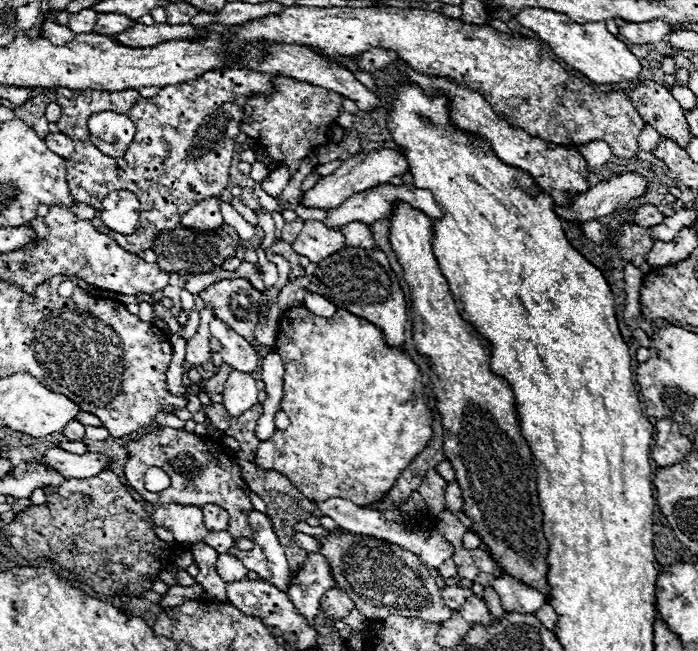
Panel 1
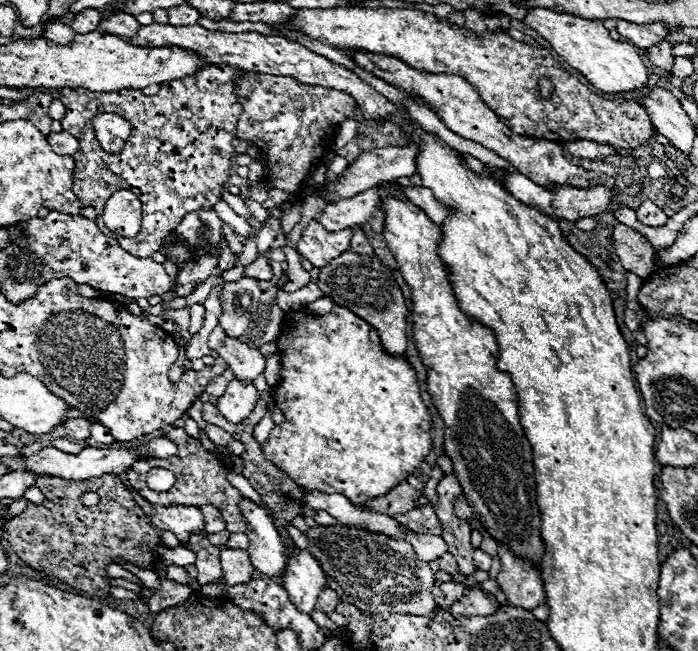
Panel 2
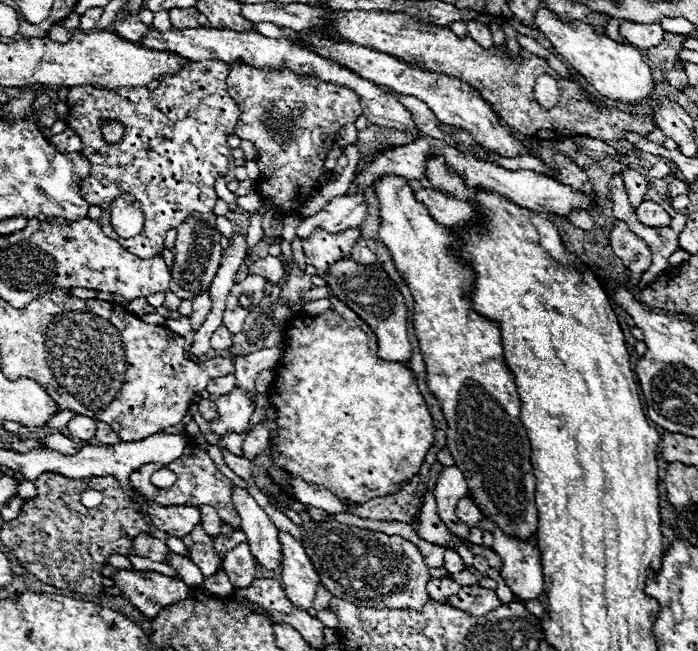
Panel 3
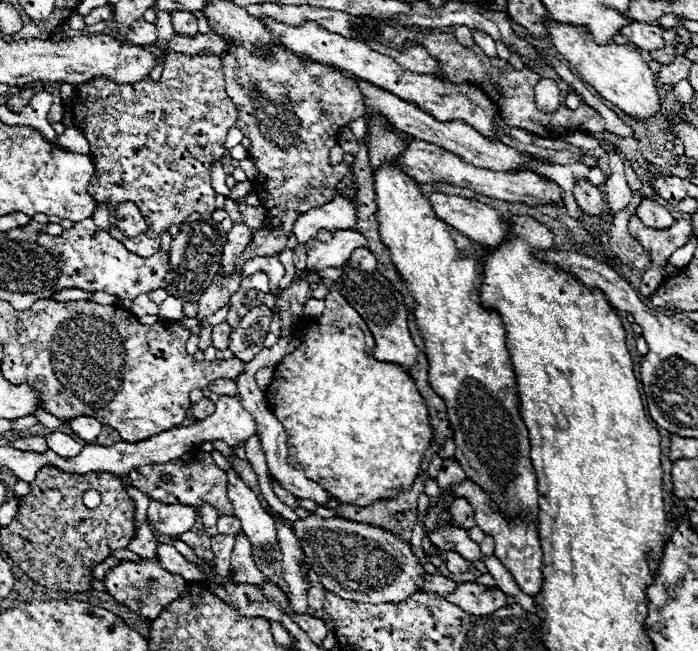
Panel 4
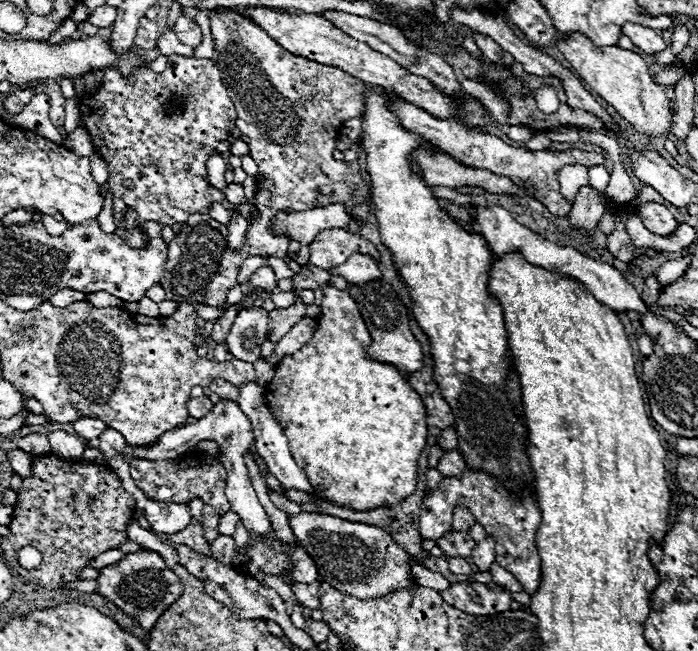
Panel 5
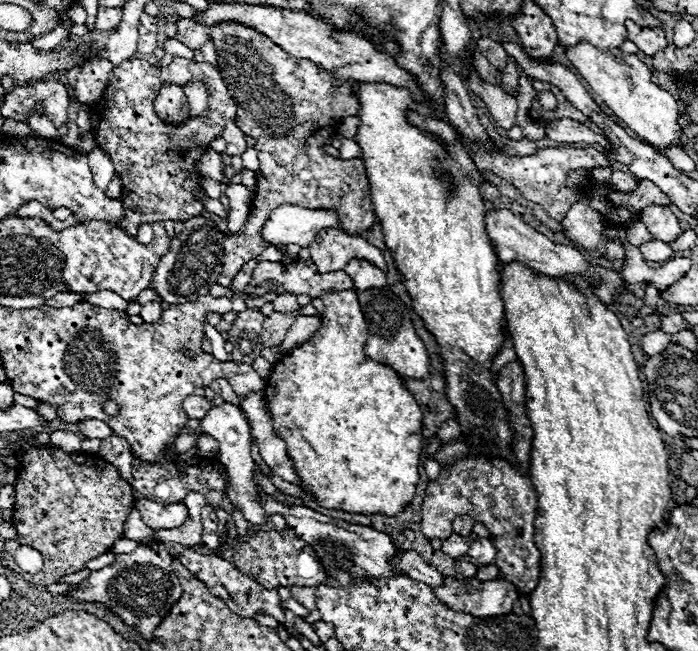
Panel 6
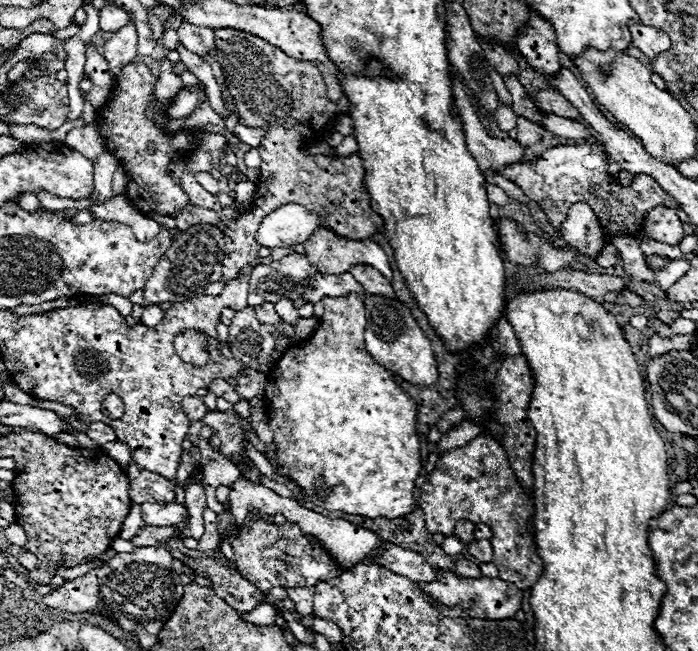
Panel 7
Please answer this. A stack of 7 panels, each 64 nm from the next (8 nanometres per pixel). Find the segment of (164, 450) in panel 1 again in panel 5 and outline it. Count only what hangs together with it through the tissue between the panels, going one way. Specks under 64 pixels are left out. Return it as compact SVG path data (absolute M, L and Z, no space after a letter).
M200 452L200 454L190 454L190 458L186 458L184 462L180 462L180 460L168 460L168 462L134 460L130 464L130 468L132 468L130 472L132 472L132 478L134 478L136 486L148 498L152 498L156 502L180 502L180 504L186 504L188 500L192 500L192 496L200 496L204 500L204 504L210 504L220 514L226 514L230 510L230 502L226 500L226 494L224 494L226 470L214 456L208 456L208 454Z

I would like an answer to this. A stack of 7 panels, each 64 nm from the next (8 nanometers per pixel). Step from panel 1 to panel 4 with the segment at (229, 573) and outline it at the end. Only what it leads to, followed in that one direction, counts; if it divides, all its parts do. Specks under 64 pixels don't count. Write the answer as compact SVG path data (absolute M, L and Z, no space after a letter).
M244 532L236 534L236 546L232 552L230 574L232 574L232 578L242 580L242 582L252 582L252 584L270 582L270 578L262 576L262 572L256 568L256 564L252 560L252 544L248 544L248 538L244 536Z

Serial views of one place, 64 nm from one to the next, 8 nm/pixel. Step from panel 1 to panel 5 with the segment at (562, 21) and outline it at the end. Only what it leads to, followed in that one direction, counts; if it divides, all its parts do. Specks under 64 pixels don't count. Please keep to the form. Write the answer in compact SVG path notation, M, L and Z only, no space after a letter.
M576 34L570 40L556 40L558 50L566 56L578 76L592 86L592 90L602 96L634 130L660 138L670 130L672 124L672 100L666 92L652 80L648 64L640 54L624 50L620 46L594 46L584 34Z

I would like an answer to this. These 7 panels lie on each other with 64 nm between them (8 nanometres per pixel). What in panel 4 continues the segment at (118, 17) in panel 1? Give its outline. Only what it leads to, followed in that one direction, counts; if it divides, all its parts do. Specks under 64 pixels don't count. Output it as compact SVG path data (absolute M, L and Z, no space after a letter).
M144 18L140 20L140 22L136 22L134 24L134 28L132 28L132 32L128 34L128 38L130 38L130 42L132 44L136 44L136 46L142 46L142 48L148 48L148 46L152 46L154 42L156 42L156 24L150 24L150 22L146 22Z

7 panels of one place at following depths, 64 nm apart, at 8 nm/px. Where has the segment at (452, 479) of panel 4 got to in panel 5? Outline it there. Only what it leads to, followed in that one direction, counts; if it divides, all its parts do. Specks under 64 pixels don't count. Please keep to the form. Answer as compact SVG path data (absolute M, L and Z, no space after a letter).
M458 448L454 450L446 450L438 462L438 470L442 472L442 476L456 476L466 468L462 454L458 452Z

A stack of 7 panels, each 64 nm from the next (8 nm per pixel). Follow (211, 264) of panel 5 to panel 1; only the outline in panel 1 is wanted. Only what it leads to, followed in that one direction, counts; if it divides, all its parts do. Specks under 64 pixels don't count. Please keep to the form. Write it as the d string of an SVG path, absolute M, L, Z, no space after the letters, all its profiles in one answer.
M220 198L204 200L204 204L196 204L196 208L192 208L192 212L182 216L180 226L196 230L196 232L218 230L222 224L222 214L220 214L218 204L220 204Z

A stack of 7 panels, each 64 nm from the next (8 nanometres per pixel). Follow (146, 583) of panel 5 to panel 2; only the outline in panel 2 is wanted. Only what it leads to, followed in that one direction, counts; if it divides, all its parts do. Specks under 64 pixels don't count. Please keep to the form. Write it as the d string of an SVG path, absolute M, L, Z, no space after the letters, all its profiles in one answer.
M166 578L166 580L162 580L160 588L156 588L156 590L150 588L150 592L152 592L150 598L140 598L140 600L148 606L148 610L152 614L158 614L158 612L162 612L162 610L166 610L170 606L182 604L192 594L192 588Z

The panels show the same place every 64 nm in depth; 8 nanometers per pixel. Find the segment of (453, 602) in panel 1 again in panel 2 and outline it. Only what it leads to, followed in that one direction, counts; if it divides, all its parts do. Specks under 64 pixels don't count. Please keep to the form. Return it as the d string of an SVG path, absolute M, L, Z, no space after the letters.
M434 582L432 586L432 596L438 606L450 608L452 602L456 602L468 588L464 584L454 584L454 582Z

